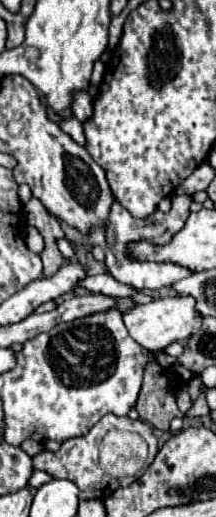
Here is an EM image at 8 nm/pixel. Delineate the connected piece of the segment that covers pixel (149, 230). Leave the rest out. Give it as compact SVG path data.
M176 196L172 202L170 212L160 212L156 210L154 214L146 216L146 218L134 218L120 202L112 204L110 216L106 220L106 268L110 272L110 276L114 280L118 280L120 284L132 286L136 290L158 290L162 286L172 286L174 282L190 276L192 272L178 266L178 264L156 264L156 262L130 262L130 258L126 256L126 244L136 240L136 238L172 238L188 220L190 214L190 196Z

